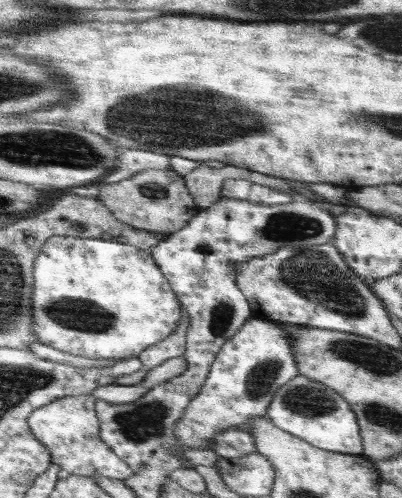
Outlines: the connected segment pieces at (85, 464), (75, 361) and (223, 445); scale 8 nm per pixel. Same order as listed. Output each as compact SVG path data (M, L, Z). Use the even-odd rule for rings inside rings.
M81 395L78 397L62 398L60 401L53 401L47 406L32 411L27 418L31 434L36 440L40 440L51 450L51 458L56 470L66 470L68 474L91 477L98 474L102 477L124 480L133 474L130 466L122 459L118 458L106 444L99 438L99 420L95 411L95 400L91 395Z
M32 342L28 346L28 350L35 353L38 357L50 360L50 362L58 362L58 364L68 364L68 366L83 368L98 367L103 368L106 366L112 366L116 362L120 362L121 358L106 359L106 358L86 358L83 356L76 356L74 354L64 352L62 350L56 350L56 348L42 344L40 342Z
M229 429L219 433L214 441L205 444L221 458L237 459L256 451L255 438L248 432L238 429Z

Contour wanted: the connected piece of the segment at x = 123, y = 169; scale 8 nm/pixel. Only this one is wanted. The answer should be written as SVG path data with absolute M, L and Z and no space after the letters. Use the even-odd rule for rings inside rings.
M125 149L119 156L120 168L104 177L99 184L112 184L128 180L130 176L138 175L144 170L170 169L170 157L165 154L150 152L150 150Z

